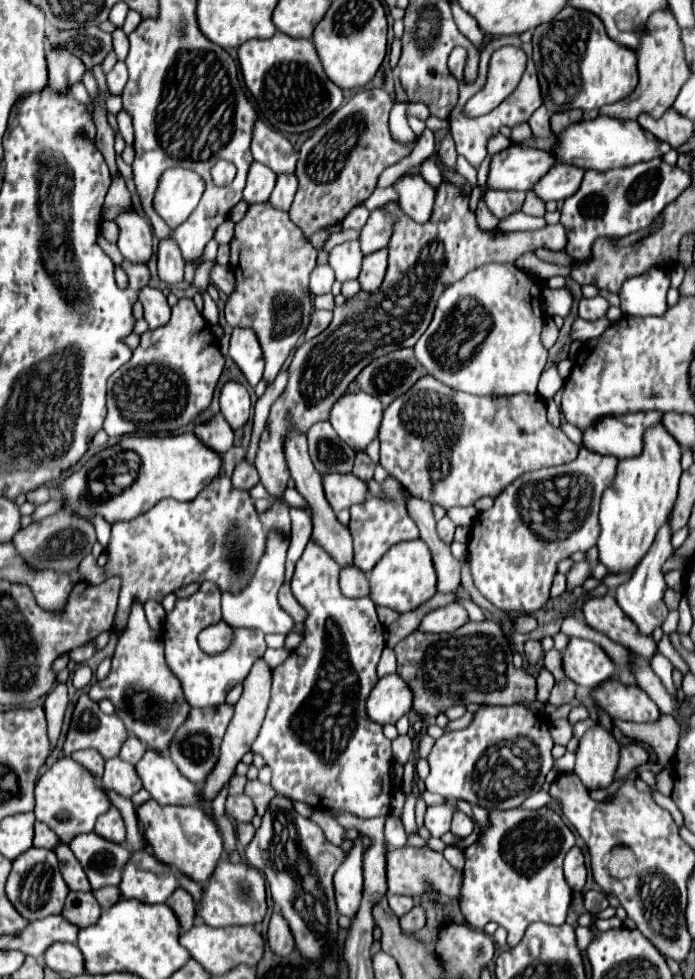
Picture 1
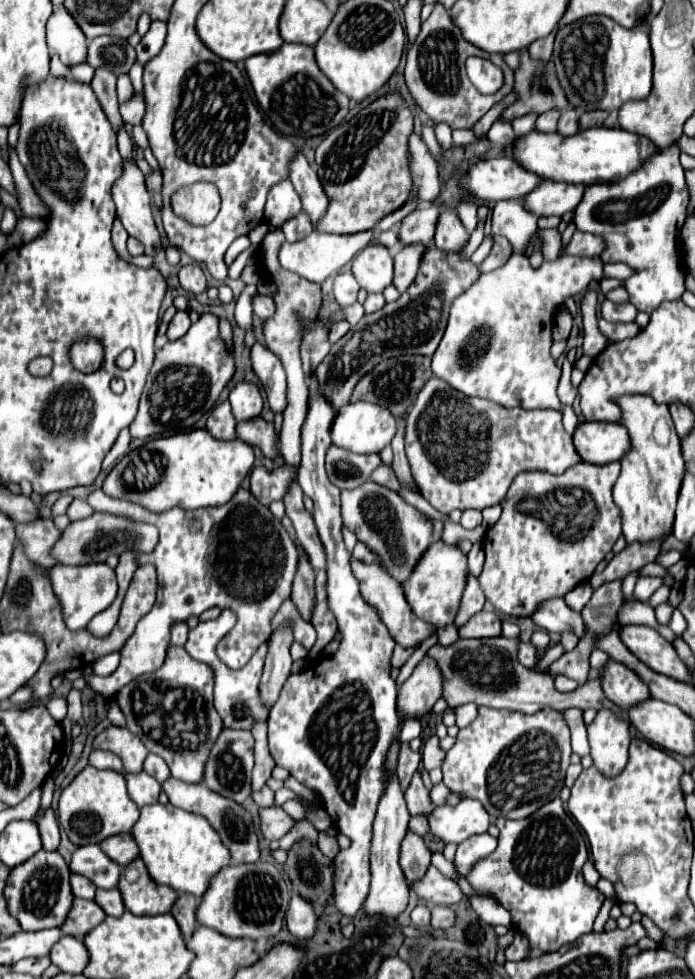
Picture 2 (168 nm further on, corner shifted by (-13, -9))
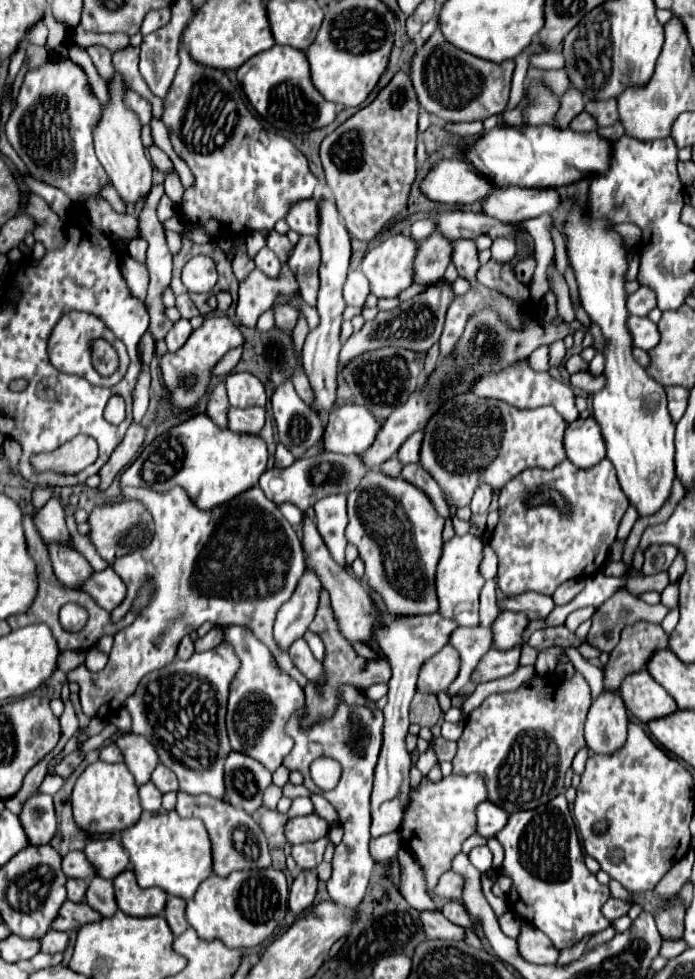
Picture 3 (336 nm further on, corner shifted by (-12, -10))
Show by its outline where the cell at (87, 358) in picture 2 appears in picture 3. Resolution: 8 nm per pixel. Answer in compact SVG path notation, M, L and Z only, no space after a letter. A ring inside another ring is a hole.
M70 312L58 321L49 338L47 352L51 364L60 372L82 376L94 386L114 386L114 384L118 384L124 378L124 372L128 368L128 354L126 354L124 344L106 328L106 324L100 318L96 318L92 314L86 314L86 312ZM94 340L108 340L108 344L118 352L118 360L120 360L118 370L108 378L100 376L92 366L92 342ZM86 346L88 346L88 358L86 358Z

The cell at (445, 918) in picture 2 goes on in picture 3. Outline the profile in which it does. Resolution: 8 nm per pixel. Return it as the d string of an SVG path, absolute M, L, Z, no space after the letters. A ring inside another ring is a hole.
M456 900L446 902L446 904L442 906L440 912L442 912L452 924L456 924L456 926L462 926L462 928L474 928L474 922L472 922L472 918L468 916L466 908L464 908L460 902L456 902Z

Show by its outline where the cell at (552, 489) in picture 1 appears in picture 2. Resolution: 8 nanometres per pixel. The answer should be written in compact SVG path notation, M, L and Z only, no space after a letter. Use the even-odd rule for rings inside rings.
M617 461L609 465L575 463L563 475L549 475L545 471L525 471L517 475L501 501L503 513L499 521L485 533L485 567L479 575L479 583L487 601L503 615L529 617L537 605L549 597L563 597L575 585L587 581L595 567L613 549L621 535L621 511L613 503L611 489L619 477L621 465Z

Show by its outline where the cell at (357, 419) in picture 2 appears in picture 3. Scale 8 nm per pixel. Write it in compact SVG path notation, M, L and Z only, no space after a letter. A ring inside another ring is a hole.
M358 404L336 408L324 430L324 446L338 454L364 454L376 440L382 424L376 416Z

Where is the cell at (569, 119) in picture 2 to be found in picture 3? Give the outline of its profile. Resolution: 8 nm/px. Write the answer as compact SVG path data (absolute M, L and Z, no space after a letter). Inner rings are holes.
M580 112L572 122L570 128L576 132L592 132L596 130L596 122L592 120L592 116L588 116L588 112Z

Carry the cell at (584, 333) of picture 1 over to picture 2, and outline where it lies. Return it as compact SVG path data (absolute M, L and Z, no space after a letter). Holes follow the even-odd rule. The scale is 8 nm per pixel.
M599 319L599 331L611 341L623 341L623 339L631 339L633 335L637 335L637 331L641 331L641 327L635 321L631 321L631 323L609 323L605 319Z

